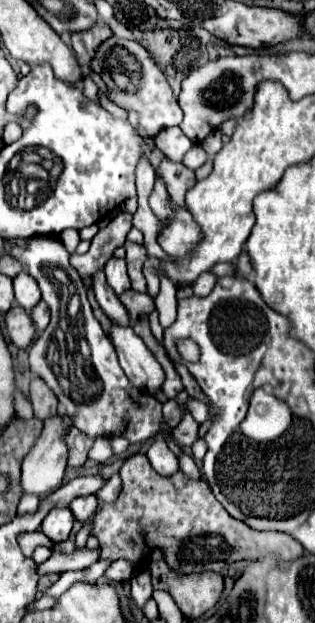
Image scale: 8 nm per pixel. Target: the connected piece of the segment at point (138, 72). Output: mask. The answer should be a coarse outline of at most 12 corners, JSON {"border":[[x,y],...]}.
{"border":[[110,36],[90,60],[110,100],[140,116],[140,136],[182,122],[162,70]]}

